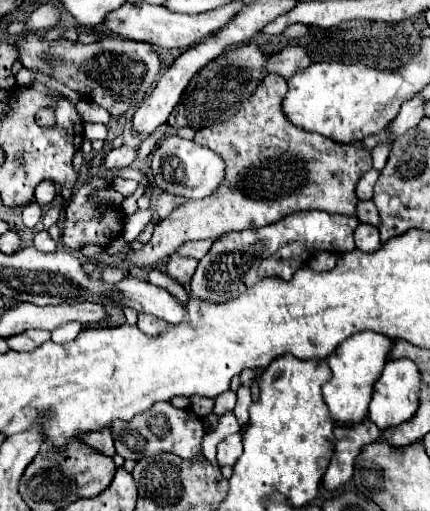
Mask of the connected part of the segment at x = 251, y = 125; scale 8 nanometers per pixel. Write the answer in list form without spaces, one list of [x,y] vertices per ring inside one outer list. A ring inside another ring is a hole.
[[[266,76],[232,118],[196,132],[194,142],[214,150],[226,162],[226,176],[214,194],[204,200],[186,200],[156,224],[150,242],[142,250],[128,254],[130,264],[152,266],[160,258],[174,254],[184,242],[216,238],[232,230],[260,228],[294,212],[324,210],[356,216],[356,184],[372,168],[370,150],[362,142],[338,144],[294,126],[282,110],[286,92],[288,84],[284,78]]]

